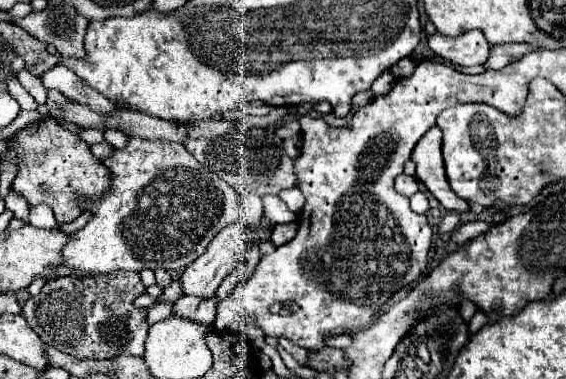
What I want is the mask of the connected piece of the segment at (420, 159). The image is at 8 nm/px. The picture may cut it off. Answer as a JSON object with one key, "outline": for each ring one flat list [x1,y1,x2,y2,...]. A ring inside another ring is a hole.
{"outline":[[434,125,414,147,412,151,412,161,416,163,416,177,428,187,428,191,442,203,444,209,448,211,468,211,468,203,464,199,458,199,452,191,450,185,446,183,446,173,442,171,442,153,440,153,440,143,442,143,442,131]]}

